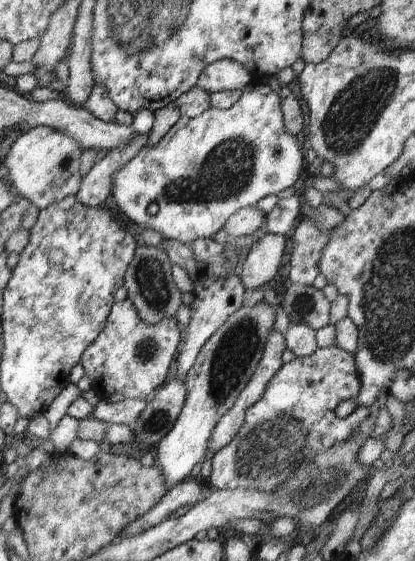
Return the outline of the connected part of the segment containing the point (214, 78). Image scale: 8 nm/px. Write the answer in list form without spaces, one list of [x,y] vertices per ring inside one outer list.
[[[222,59],[201,70],[198,85],[209,93],[242,90],[253,79],[251,75],[240,63]]]

